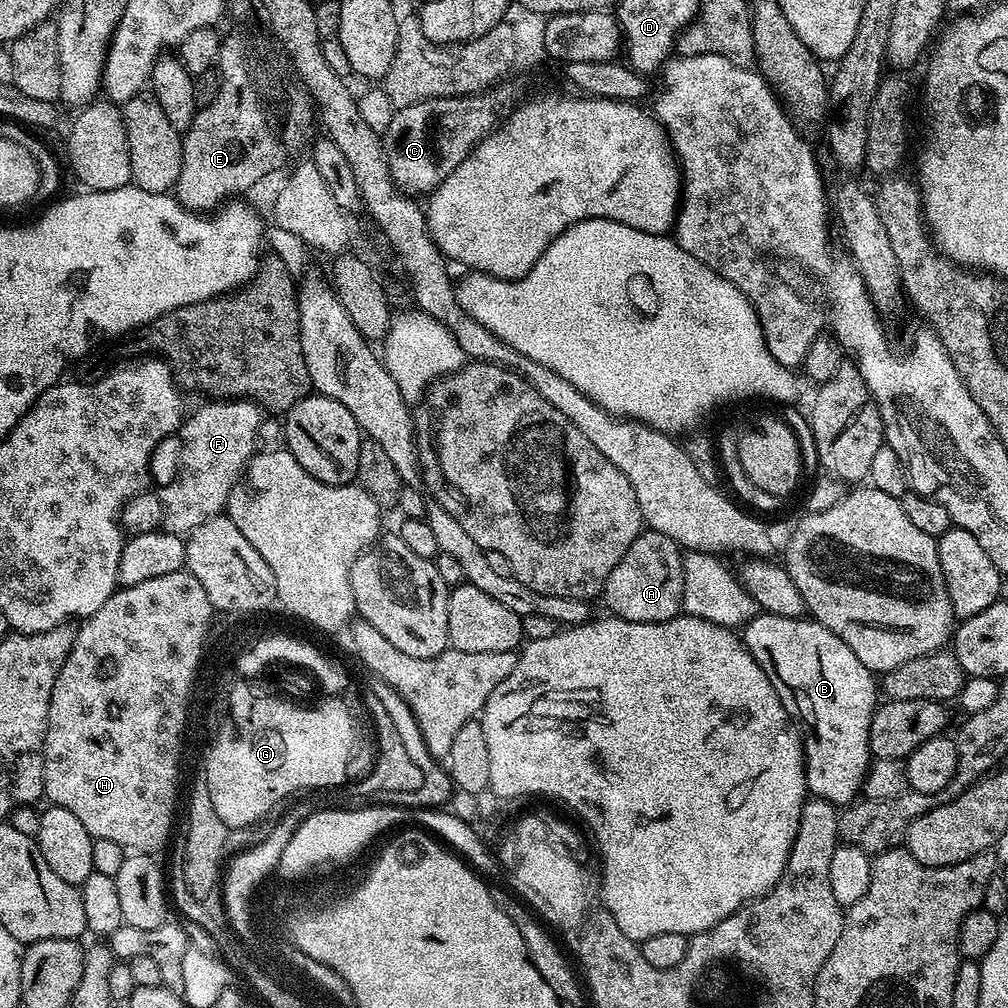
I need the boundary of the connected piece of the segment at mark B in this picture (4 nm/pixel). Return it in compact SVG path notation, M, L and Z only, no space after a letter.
M760 612L743 625L742 639L798 725L804 741L809 793L837 806L851 805L861 795L864 775L873 759L870 722L878 707L877 677L858 662L858 654L838 634L811 618L782 618Z

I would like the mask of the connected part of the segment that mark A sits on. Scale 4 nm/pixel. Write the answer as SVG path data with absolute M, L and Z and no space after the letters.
M651 530L641 531L638 538L622 554L622 562L610 570L610 578L606 578L602 601L609 608L611 615L618 620L629 620L639 624L657 624L681 615L684 606L684 556L679 544L675 544L666 534Z

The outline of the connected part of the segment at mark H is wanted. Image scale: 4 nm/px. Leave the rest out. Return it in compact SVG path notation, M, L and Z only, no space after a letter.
M187 570L174 574L162 574L159 578L146 578L146 582L138 582L134 586L125 588L117 587L106 602L94 615L83 621L84 625L76 628L74 646L62 662L62 670L58 670L58 678L54 678L54 690L50 694L50 710L48 711L48 729L44 735L44 796L55 807L70 810L82 826L92 835L93 840L107 838L109 842L118 842L132 854L156 854L156 851L173 835L167 826L168 804L172 792L172 776L176 760L176 738L180 729L181 716L184 708L184 693L189 692L192 668L199 664L196 655L200 649L201 637L210 629L205 623L208 620L208 602L205 590L198 578Z

